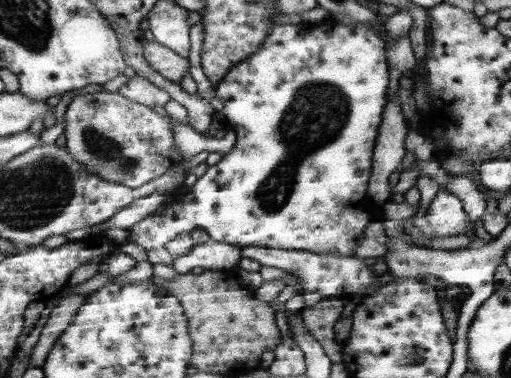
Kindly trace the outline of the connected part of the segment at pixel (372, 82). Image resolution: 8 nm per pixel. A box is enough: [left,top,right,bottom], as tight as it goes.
[127,19,388,255]

